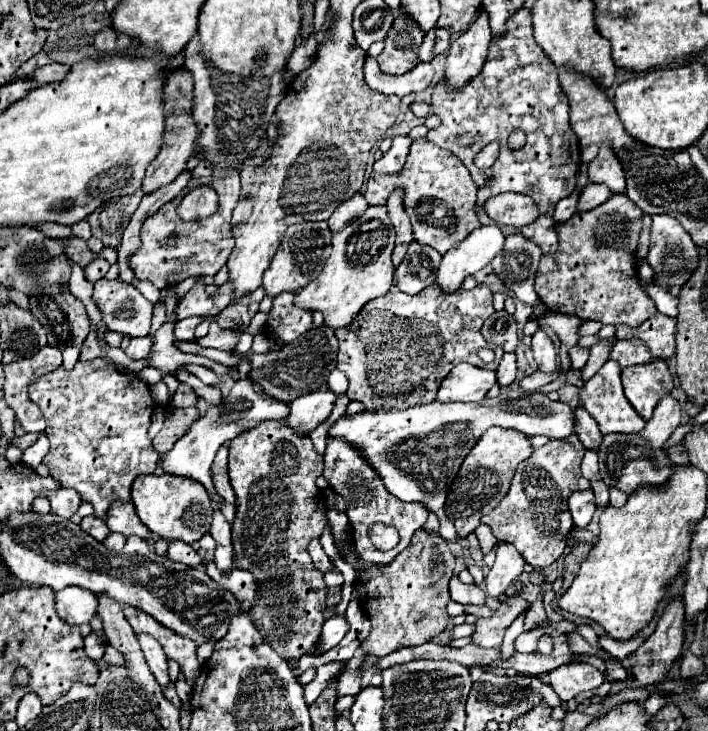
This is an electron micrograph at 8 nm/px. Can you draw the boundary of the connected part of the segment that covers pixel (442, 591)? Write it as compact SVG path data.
M421 528L415 532L409 548L387 566L363 562L353 546L345 554L345 562L359 568L355 590L359 594L359 604L373 626L371 634L363 642L367 654L383 658L401 648L421 646L437 634L445 632L449 624L449 614L445 610L449 602L449 580L455 568L455 558L447 540L435 534L427 534Z

